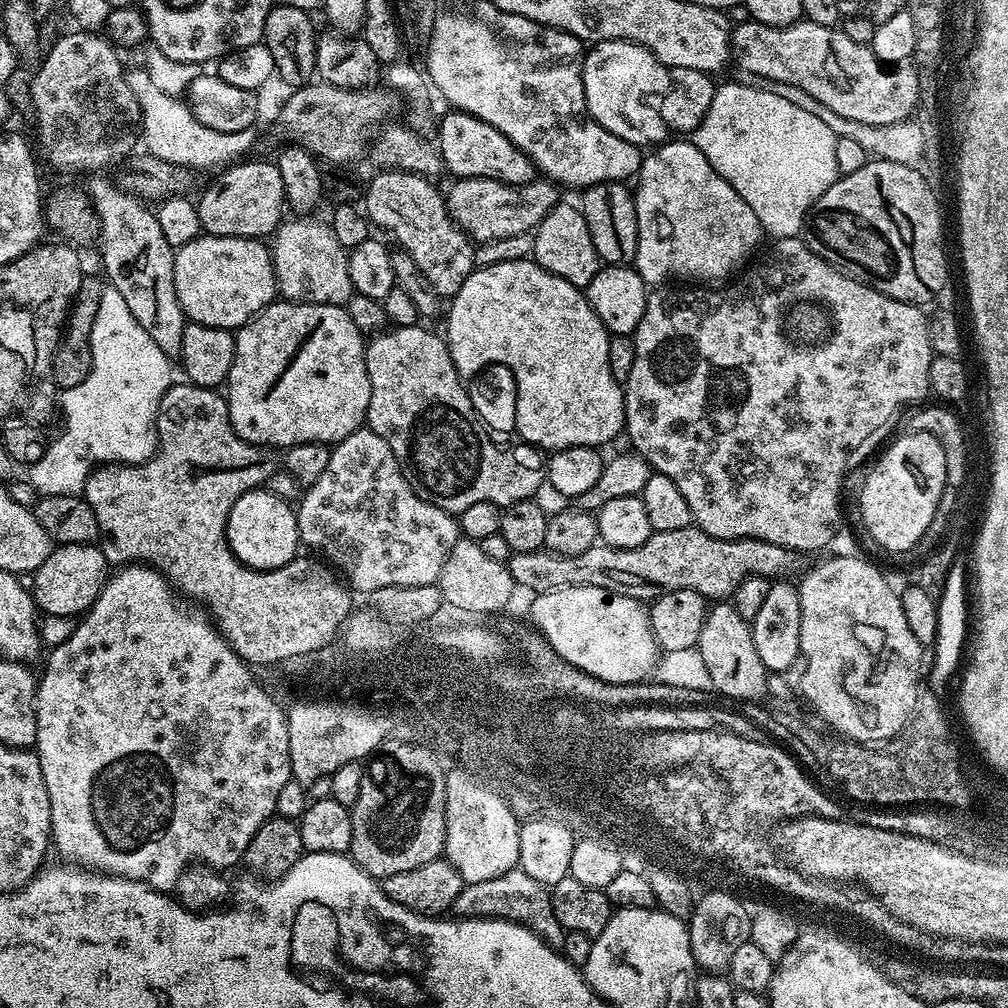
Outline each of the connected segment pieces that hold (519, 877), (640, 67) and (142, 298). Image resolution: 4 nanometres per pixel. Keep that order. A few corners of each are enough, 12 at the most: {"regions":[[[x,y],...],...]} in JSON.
{"regions":[[[519,866],[465,884],[450,912],[508,920],[560,950],[549,885]],[[640,44],[585,53],[588,115],[636,147],[659,145],[664,120],[638,122],[630,90],[671,88],[671,69]],[[121,187],[86,188],[107,283],[158,350],[179,357],[176,253],[155,211]]]}

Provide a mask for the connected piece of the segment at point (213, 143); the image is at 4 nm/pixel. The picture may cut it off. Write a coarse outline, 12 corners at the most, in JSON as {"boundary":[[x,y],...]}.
{"boundary":[[145,67],[124,76],[153,159],[199,169],[251,144],[249,131],[198,123]]}

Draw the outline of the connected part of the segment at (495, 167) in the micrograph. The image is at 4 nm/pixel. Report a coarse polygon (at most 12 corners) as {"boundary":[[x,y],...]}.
{"boundary":[[448,110],[436,140],[453,177],[516,188],[536,165],[506,134]]}

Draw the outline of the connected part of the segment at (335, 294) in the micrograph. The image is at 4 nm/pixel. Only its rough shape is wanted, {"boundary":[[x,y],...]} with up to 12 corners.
{"boundary":[[316,218],[281,223],[270,244],[279,295],[347,305],[348,252]]}

